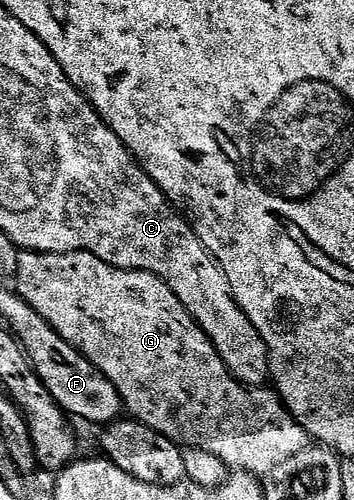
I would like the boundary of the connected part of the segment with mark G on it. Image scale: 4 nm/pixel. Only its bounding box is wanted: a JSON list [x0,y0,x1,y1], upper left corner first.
[16,250,311,474]

